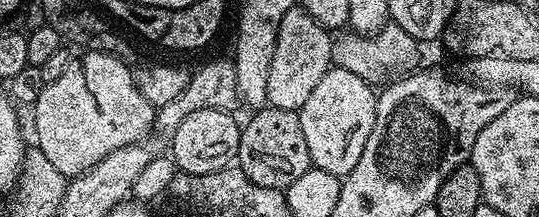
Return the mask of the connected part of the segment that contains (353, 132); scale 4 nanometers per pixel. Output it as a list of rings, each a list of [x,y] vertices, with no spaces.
[[[336,65],[323,73],[319,85],[315,85],[311,97],[307,97],[299,112],[312,166],[342,177],[355,169],[359,156],[363,154],[363,145],[367,145],[367,137],[371,137],[371,129],[375,129],[377,120],[378,92],[373,91],[372,86],[374,84],[362,75]]]

